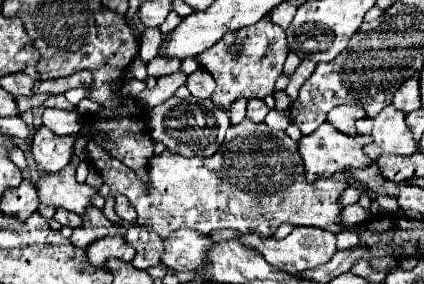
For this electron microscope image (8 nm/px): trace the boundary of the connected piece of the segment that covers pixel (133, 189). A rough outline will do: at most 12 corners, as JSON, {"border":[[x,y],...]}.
{"border":[[243,119],[213,157],[151,157],[151,187],[89,141],[109,197],[161,239],[351,229],[345,173],[307,183],[285,131]]}

